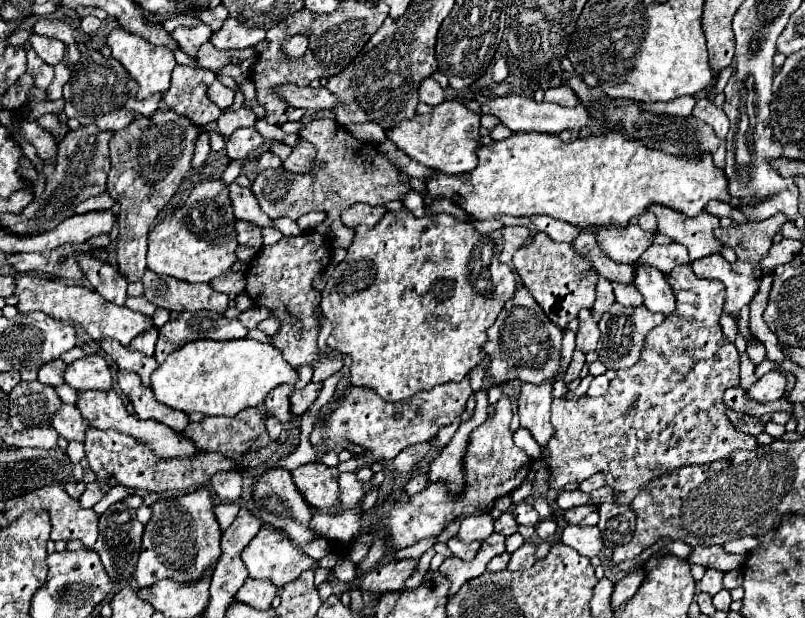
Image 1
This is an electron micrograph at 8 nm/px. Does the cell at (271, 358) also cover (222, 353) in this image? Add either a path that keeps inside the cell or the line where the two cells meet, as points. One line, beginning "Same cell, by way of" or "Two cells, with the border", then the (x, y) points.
Same cell, by way of (246, 351)

